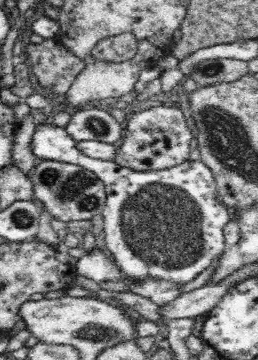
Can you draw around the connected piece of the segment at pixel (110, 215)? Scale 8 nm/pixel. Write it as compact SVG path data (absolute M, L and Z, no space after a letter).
M41 125L35 131L32 142L37 160L57 161L81 167L93 172L105 185L106 203L100 214L103 218L105 243L113 253L118 271L130 280L162 280L175 286L183 286L211 266L227 249L223 228L231 220L227 207L217 199L218 190L213 173L199 160L185 161L165 170L140 172L125 168L116 162L89 157L78 148L78 143L59 126Z

